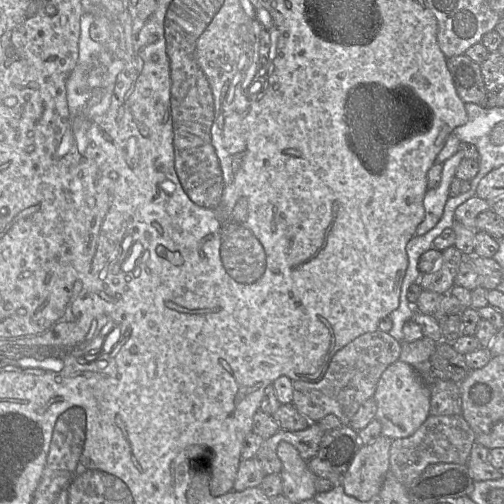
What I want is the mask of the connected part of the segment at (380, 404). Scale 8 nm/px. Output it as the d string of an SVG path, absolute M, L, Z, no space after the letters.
M399 359L383 372L373 397L377 404L375 419L381 423L381 434L391 440L411 436L430 416L430 387L411 365Z

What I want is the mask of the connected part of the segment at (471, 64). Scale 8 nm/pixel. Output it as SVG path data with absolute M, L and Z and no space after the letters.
M464 54L447 58L446 63L460 99L464 103L480 104L487 91L480 64Z

